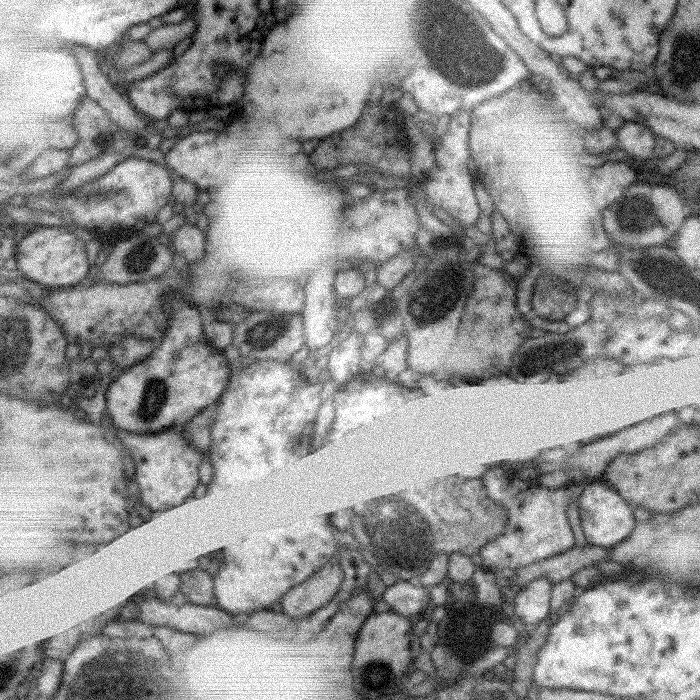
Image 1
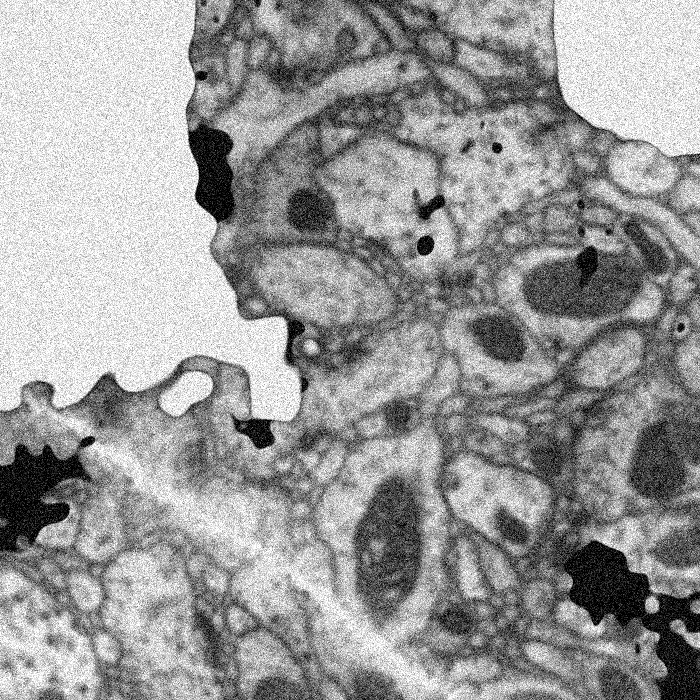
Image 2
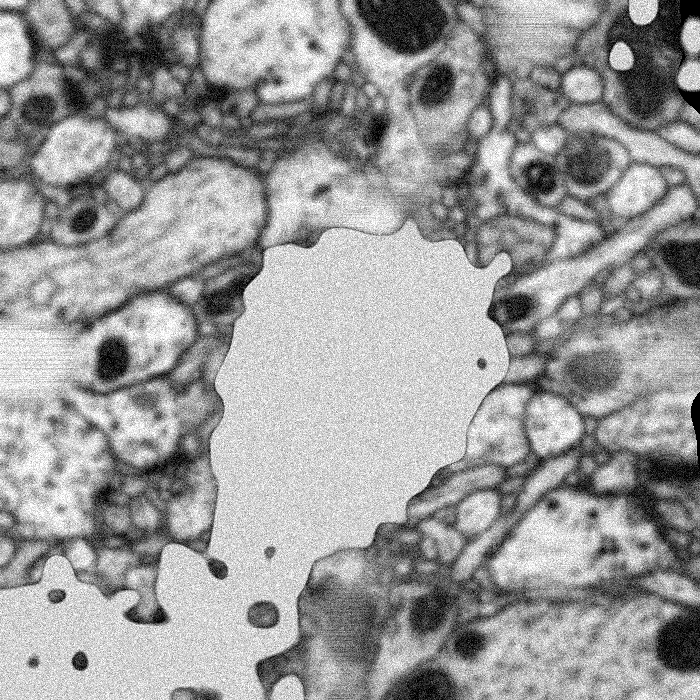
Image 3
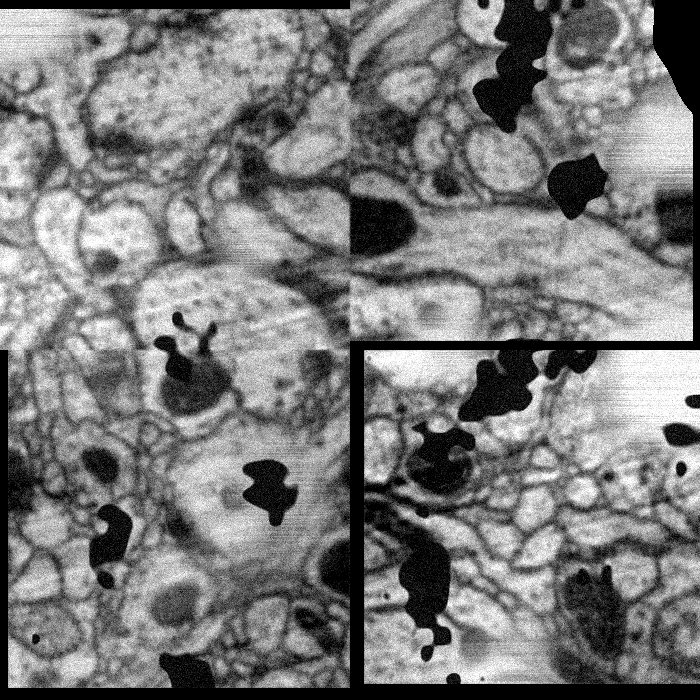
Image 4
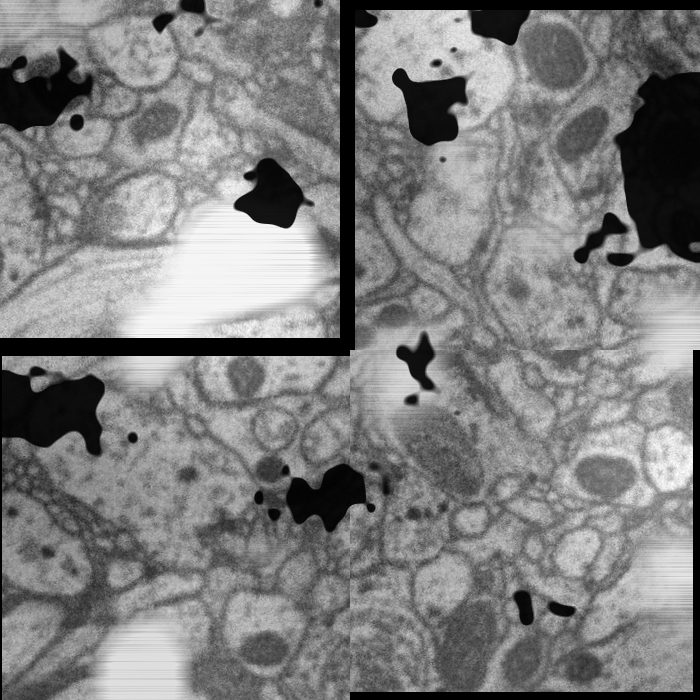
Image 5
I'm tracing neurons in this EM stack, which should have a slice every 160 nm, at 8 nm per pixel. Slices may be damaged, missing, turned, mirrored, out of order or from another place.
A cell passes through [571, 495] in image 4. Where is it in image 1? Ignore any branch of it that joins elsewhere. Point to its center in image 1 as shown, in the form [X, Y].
[409, 599]

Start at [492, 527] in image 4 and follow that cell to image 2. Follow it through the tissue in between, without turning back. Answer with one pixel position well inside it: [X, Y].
[86, 589]

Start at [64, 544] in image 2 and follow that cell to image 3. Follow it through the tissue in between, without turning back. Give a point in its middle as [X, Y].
[554, 426]

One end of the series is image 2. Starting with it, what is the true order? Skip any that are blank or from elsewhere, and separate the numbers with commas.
2, 1, 3, 5, 4

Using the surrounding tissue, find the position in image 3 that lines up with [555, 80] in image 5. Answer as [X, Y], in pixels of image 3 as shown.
[407, 35]

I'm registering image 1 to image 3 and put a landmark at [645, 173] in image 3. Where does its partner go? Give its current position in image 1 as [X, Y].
[697, 232]

